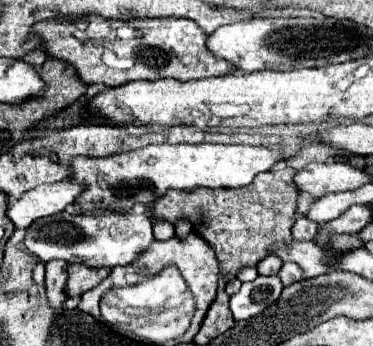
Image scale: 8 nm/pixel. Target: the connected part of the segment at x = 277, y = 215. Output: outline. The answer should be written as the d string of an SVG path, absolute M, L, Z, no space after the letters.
M285 167L281 171L267 171L261 173L253 179L253 183L249 183L249 187L239 187L237 191L233 189L195 189L195 191L167 191L161 199L157 199L151 207L153 219L155 221L169 221L169 223L177 223L179 219L187 219L193 229L197 231L197 235L201 235L215 251L215 257L221 265L221 277L219 277L219 289L223 291L225 283L229 279L233 279L243 267L255 267L265 255L267 251L273 247L273 243L285 243L289 245L293 241L290 229L295 223L294 215L297 208L297 187L293 183L293 175L295 169Z

